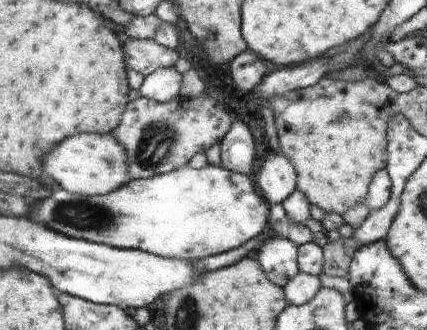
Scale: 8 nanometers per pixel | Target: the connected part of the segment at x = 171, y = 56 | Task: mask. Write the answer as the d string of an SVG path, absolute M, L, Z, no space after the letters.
M131 38L126 42L126 56L129 67L147 77L157 69L173 68L180 55L175 52L175 49L163 47L154 39Z

